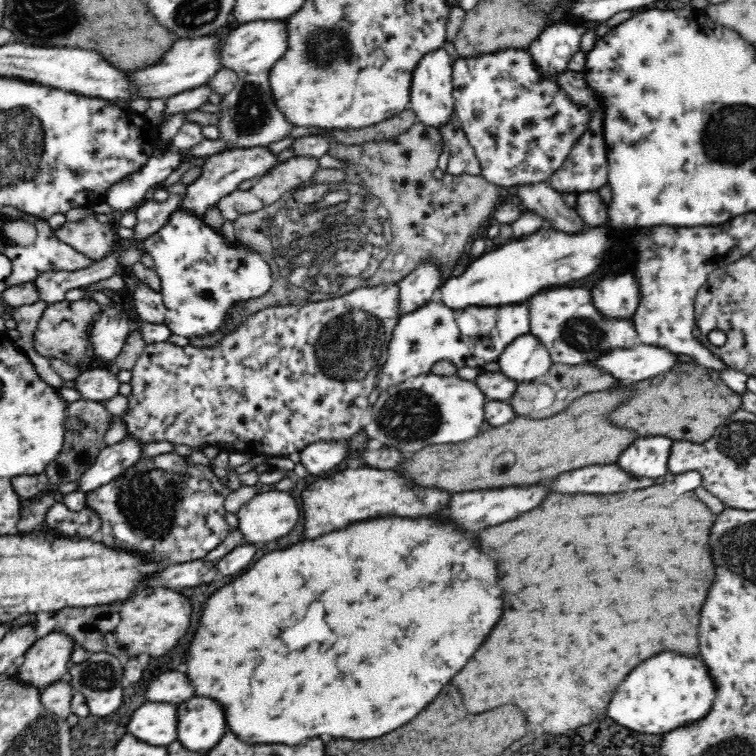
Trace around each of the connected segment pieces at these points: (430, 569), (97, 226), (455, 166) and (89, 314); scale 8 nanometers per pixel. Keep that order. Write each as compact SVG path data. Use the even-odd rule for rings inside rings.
M386 516L386 518L374 518L374 520L364 520L364 522L356 522L344 530L336 530L336 532L330 532L326 536L320 536L318 540L304 540L304 542L298 542L286 550L276 550L276 552L270 552L266 556L262 556L258 562L254 562L254 566L242 574L238 580L230 582L230 586L226 584L224 588L220 588L214 596L208 598L208 602L204 604L204 612L202 612L202 620L200 620L200 628L192 640L192 646L190 646L190 652L186 654L186 660L190 660L190 666L188 666L188 676L190 680L194 682L194 688L196 688L196 696L210 696L214 700L218 700L224 710L226 710L226 722L228 726L232 728L232 732L238 734L240 740L246 740L248 744L290 744L290 746L296 746L296 744L302 744L304 740L308 738L314 738L314 736L334 736L334 738L352 738L352 740L366 740L366 738L378 738L378 736L384 736L392 730L396 730L404 726L407 722L410 722L418 712L422 712L440 692L442 688L456 676L456 672L462 670L462 666L474 656L474 652L484 644L484 640L488 638L488 634L492 632L494 624L500 620L502 616L502 590L500 590L500 584L496 582L500 580L498 576L498 568L496 568L496 560L494 558L488 558L488 554L484 554L484 550L476 544L476 536L464 532L460 528L460 534L456 536L454 532L454 526L452 522L438 522L438 520L432 520L432 518L400 518L400 516Z
M94 215L78 222L66 221L55 233L60 241L94 261L105 258L118 239L109 223L98 222Z
M453 116L452 122L448 126L442 126L439 131L445 140L445 146L451 152L446 174L458 176L465 172L466 175L480 175L480 161L475 155L474 147L468 142L466 133L462 131L460 122Z
M84 300L48 305L38 321L33 347L42 356L57 356L60 360L65 360L70 364L83 364L90 342L90 328L100 312L102 312L101 305L87 303Z

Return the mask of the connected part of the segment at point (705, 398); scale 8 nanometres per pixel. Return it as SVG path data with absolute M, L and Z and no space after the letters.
M696 362L681 363L672 370L658 374L652 380L636 384L646 396L646 402L630 400L610 414L618 426L636 430L640 436L666 436L674 441L706 442L733 412L743 409L742 394L730 389L720 373Z

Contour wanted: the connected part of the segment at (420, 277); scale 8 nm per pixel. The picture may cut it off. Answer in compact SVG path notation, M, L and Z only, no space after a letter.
M423 262L408 276L398 282L398 315L410 314L418 310L421 306L430 302L432 292L439 288L445 281L445 277L440 275L440 271L430 262Z

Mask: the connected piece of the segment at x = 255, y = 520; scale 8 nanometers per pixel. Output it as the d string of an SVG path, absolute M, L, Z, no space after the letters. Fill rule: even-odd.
M271 489L255 495L237 515L245 540L260 545L290 534L300 520L300 506L291 492Z

